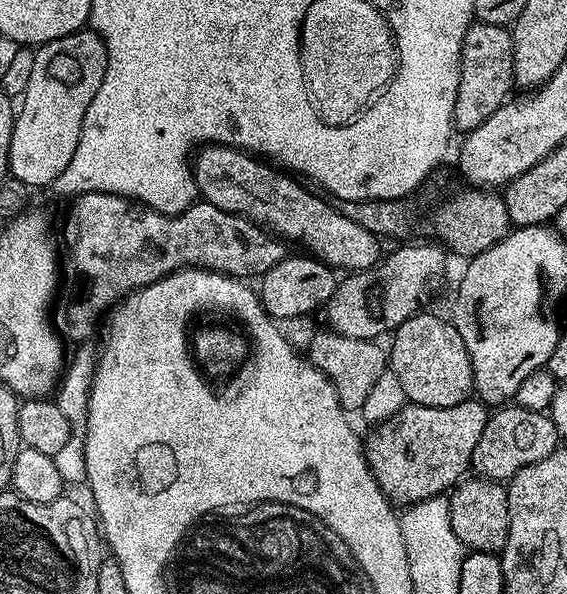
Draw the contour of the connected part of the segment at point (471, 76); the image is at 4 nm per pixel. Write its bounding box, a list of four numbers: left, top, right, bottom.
[452,22,514,133]

